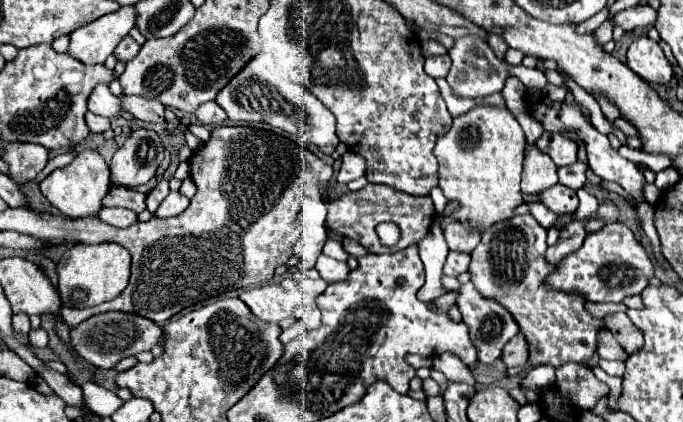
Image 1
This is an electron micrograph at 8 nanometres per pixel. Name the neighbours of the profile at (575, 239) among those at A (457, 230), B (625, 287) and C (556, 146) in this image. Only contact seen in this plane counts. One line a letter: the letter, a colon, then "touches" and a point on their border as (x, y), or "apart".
A: apart
B: touches (573, 251)
C: apart

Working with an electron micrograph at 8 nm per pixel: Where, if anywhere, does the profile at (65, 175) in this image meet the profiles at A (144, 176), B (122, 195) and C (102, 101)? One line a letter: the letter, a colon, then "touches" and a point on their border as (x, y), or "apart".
A: touches (109, 176)
B: touches (104, 197)
C: apart

